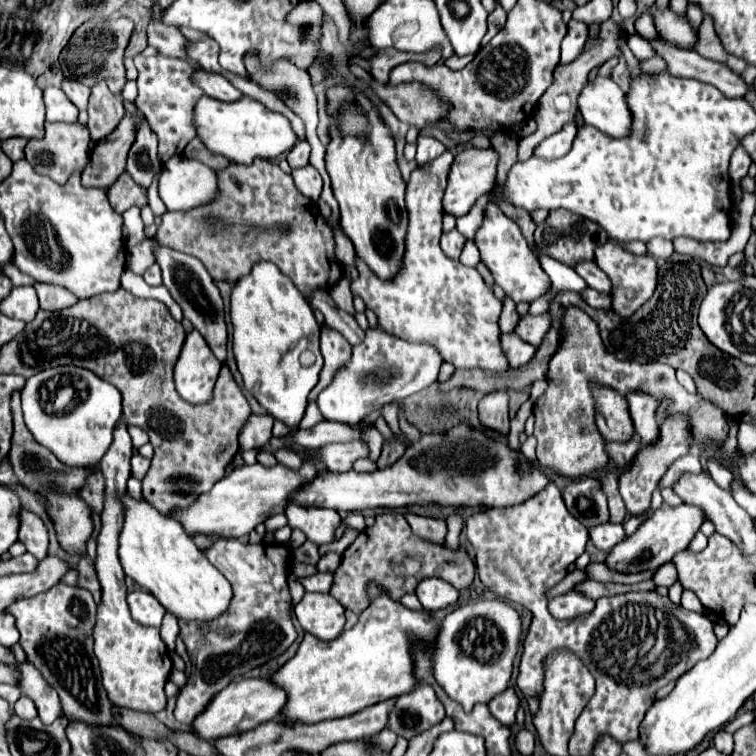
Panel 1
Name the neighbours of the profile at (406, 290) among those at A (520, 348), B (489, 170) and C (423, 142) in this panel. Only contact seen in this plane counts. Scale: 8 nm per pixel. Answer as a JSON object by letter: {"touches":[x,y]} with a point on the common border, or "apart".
{"A":{"touches":[504,352]},"B":{"touches":[446,185]},"C":{"touches":[432,159]}}

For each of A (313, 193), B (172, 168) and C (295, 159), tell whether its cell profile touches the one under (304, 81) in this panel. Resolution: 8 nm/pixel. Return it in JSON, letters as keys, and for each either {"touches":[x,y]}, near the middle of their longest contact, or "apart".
{"A":{"touches":[321,177]},"B":"apart","C":{"touches":[309,151]}}

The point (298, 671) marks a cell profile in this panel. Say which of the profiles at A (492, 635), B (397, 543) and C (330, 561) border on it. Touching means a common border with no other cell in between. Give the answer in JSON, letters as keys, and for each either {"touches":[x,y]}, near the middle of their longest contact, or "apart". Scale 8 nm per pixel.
{"A":{"touches":[436,638]},"B":{"touches":[392,599]},"C":"apart"}

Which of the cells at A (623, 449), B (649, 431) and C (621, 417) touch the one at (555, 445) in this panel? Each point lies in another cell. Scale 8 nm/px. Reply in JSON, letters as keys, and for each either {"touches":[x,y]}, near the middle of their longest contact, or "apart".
{"A":{"touches":[606,450]},"B":{"touches":[645,392]},"C":{"touches":[595,403]}}

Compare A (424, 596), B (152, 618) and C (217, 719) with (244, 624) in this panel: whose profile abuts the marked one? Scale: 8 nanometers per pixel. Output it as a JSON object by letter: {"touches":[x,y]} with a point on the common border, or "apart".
{"A":"apart","B":"apart","C":{"touches":[213,697]}}

